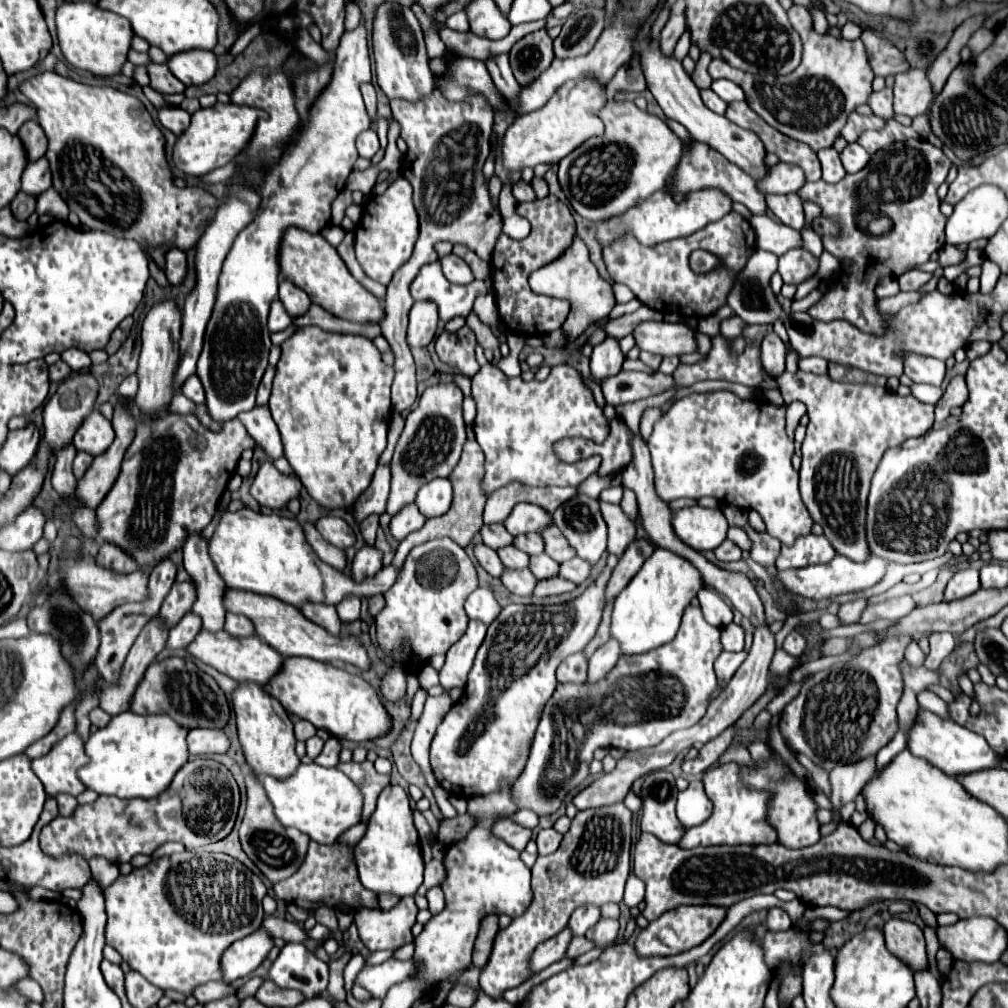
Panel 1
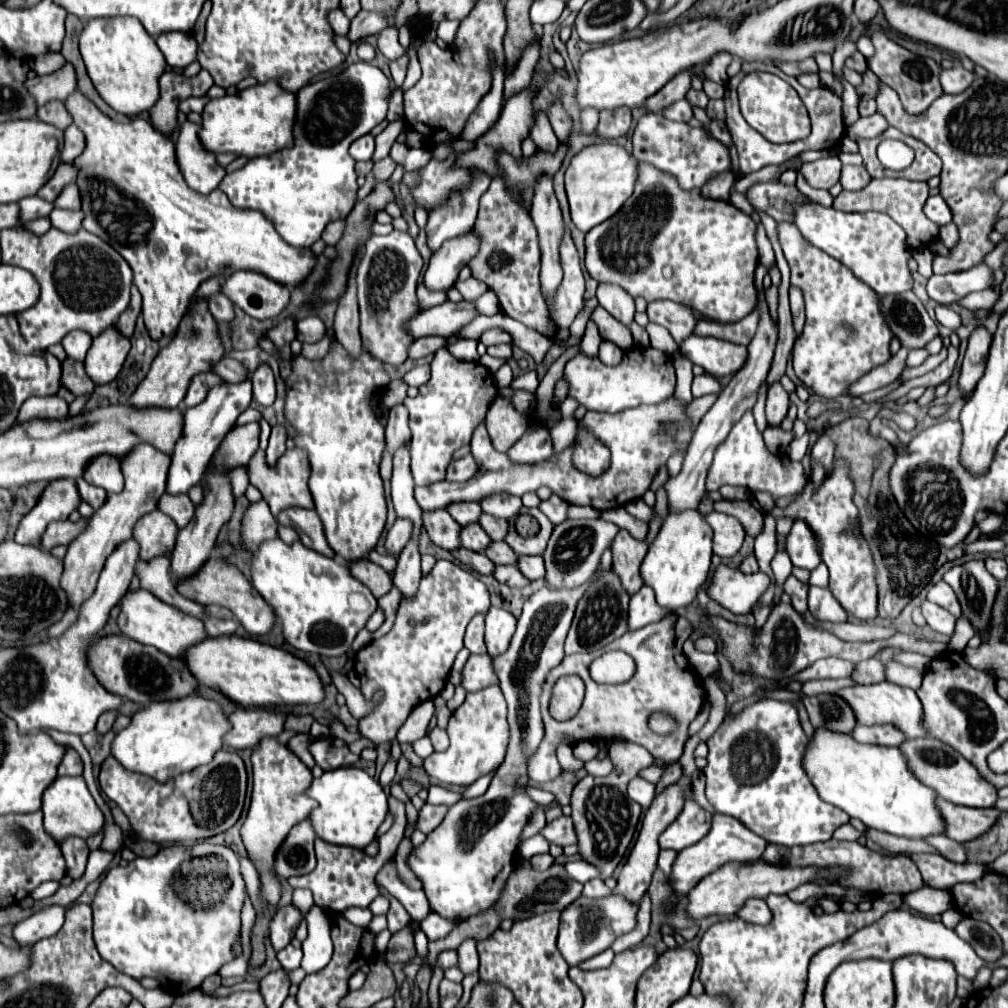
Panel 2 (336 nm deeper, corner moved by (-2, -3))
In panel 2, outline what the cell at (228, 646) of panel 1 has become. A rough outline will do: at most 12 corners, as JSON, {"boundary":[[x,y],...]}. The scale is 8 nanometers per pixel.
{"boundary":[[144,588],[120,600],[124,636],[182,658],[200,620]]}

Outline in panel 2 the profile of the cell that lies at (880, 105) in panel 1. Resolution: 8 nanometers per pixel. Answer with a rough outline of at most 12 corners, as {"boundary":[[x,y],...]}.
{"boundary":[[872,114],[846,128],[850,140],[876,138],[888,128],[884,116]]}

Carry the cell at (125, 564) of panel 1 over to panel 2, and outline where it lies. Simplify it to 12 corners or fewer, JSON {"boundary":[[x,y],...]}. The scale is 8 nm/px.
{"boundary":[[154,510],[134,526],[140,558],[152,560],[174,548],[178,528]]}

